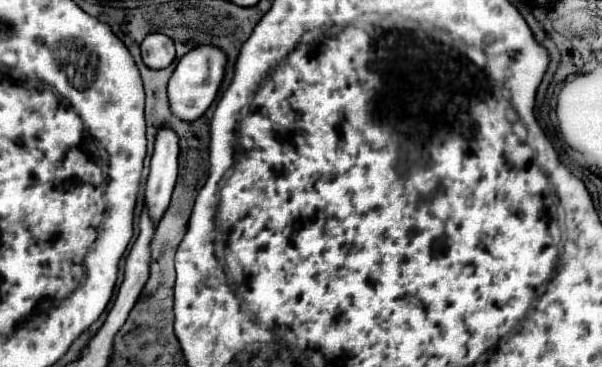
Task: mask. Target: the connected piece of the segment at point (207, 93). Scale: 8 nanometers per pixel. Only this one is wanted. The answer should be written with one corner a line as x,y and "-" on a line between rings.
203,45
203,47
197,47
195,51
189,51
187,55
183,55
183,59
179,59
179,63
169,79
167,91
169,91
171,111
183,121
199,119
217,97
217,91
225,77
225,65
227,65
227,53
215,45

